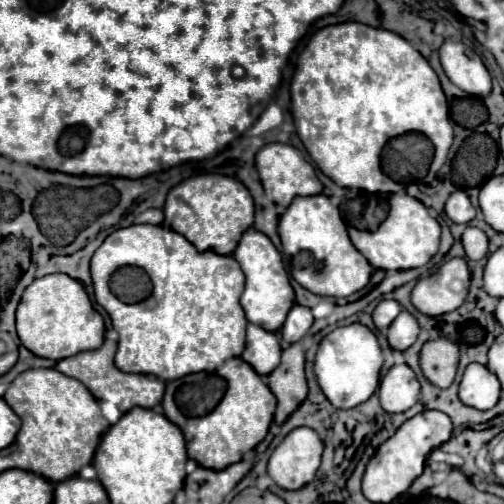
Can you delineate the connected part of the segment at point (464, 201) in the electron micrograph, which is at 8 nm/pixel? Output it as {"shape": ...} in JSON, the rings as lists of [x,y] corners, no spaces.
{"shape":[[[455,191],[445,203],[445,213],[455,223],[469,223],[475,217],[475,209],[465,191]]]}

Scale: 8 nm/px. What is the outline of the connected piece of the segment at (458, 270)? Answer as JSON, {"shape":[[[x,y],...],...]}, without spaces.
{"shape":[[[453,257],[439,267],[437,273],[421,279],[413,293],[413,305],[429,315],[437,317],[459,309],[469,291],[469,267],[461,257]]]}

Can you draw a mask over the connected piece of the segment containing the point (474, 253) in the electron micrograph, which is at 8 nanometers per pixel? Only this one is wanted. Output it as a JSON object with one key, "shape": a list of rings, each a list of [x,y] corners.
{"shape":[[[467,227],[461,235],[461,243],[465,247],[467,257],[473,259],[473,261],[479,261],[487,255],[487,247],[489,247],[487,235],[477,227]]]}

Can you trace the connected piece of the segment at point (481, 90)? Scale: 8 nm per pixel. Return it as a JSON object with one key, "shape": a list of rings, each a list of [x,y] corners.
{"shape":[[[447,39],[439,49],[439,57],[447,77],[465,93],[485,97],[491,91],[491,75],[471,47]]]}

